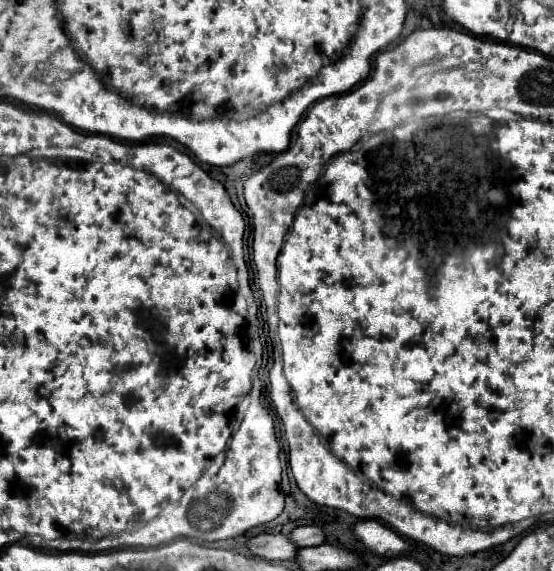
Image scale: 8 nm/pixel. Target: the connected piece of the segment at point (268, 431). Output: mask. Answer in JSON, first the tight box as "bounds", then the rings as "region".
{"bounds":[143,394,285,546],"region":[[[255,394],[249,408],[245,410],[239,430],[233,434],[231,444],[225,452],[225,464],[211,478],[211,492],[205,496],[203,492],[199,492],[199,496],[189,502],[191,522],[185,498],[183,502],[177,502],[175,508],[169,510],[169,514],[161,514],[159,518],[143,526],[143,546],[159,546],[179,536],[187,536],[199,542],[235,538],[245,534],[253,526],[267,524],[277,518],[285,505],[284,493],[279,486],[283,472],[279,462],[279,450],[281,448],[275,435],[273,416],[261,406],[259,396]]]}

